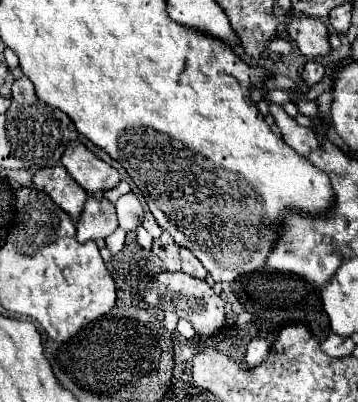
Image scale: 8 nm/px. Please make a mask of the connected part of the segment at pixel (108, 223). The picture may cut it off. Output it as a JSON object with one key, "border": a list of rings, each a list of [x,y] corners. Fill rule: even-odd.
{"border":[[[88,198],[76,222],[76,240],[88,242],[110,236],[118,228],[114,204],[106,198]]]}

